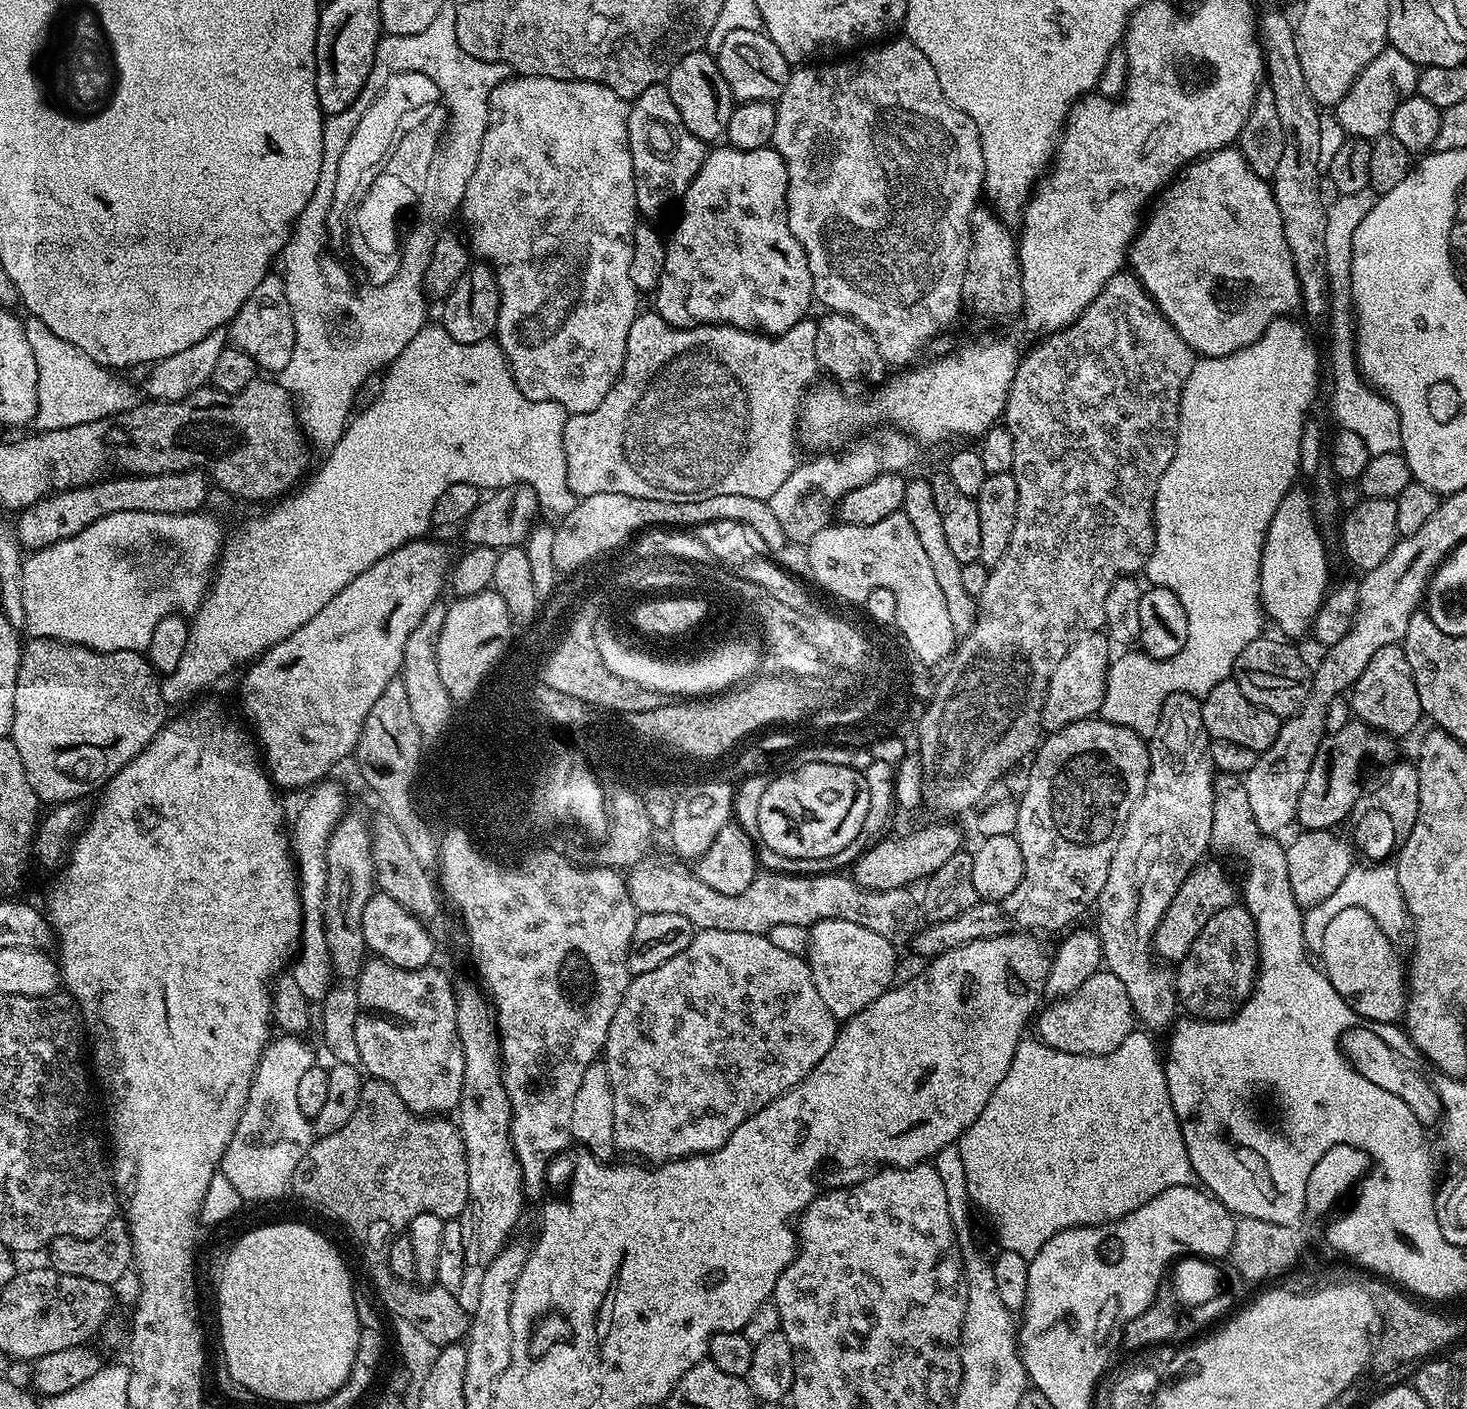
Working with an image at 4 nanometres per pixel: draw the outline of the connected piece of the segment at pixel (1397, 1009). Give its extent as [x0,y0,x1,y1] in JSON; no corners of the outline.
[1324,908,1404,1026]

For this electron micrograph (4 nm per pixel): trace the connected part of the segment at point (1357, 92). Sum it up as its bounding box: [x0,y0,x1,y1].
[1334,46,1418,140]

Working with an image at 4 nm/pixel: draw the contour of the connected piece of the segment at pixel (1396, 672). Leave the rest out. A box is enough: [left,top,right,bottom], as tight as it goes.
[1350,644,1422,738]

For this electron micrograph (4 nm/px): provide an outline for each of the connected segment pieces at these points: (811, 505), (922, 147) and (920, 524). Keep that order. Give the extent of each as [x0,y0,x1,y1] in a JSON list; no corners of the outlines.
[[768,426,919,545],[771,39,984,370],[902,478,978,634]]

